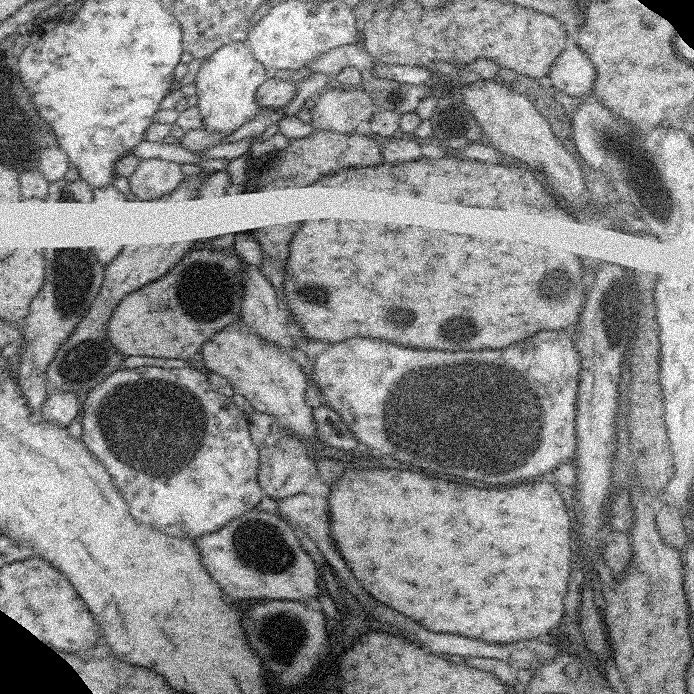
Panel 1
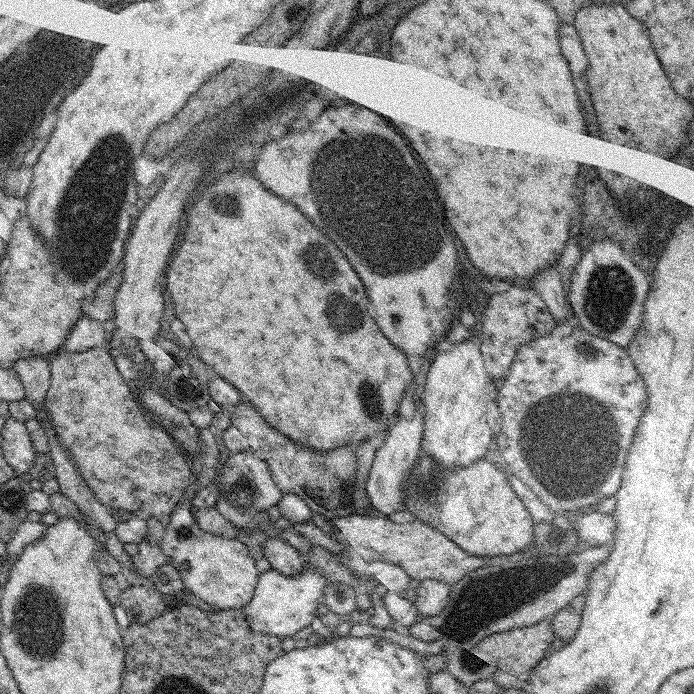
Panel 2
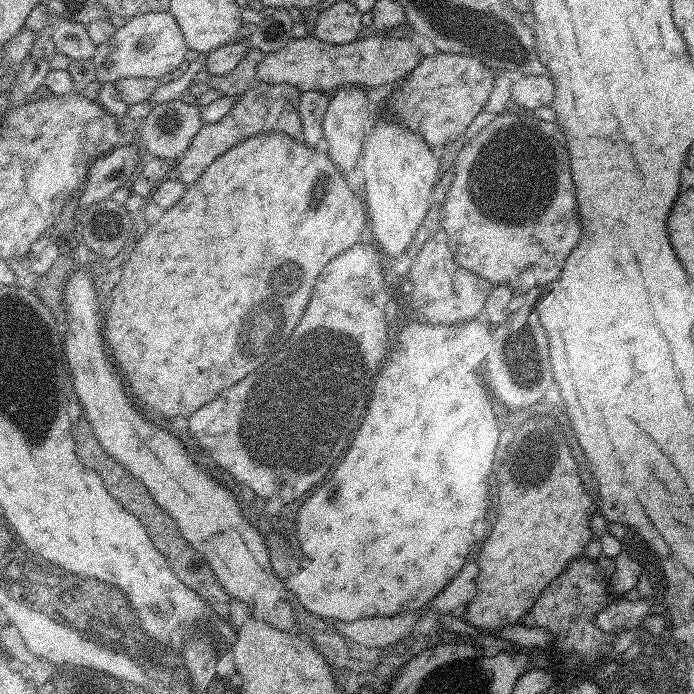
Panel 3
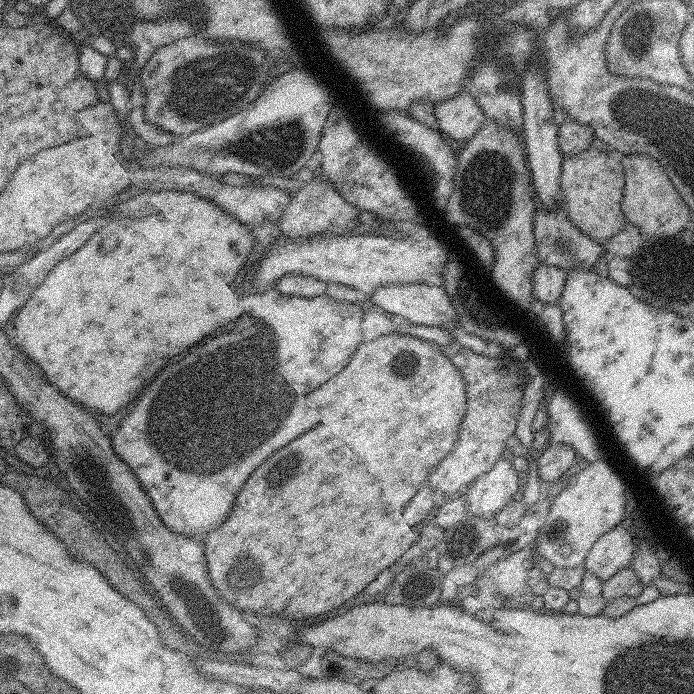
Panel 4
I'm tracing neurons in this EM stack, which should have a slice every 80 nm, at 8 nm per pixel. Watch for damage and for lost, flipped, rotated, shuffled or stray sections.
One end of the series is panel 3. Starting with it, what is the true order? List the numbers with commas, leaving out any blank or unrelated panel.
3, 2, 1, 4

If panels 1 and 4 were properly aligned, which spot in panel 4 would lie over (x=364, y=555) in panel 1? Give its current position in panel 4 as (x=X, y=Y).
(x=199, y=207)

